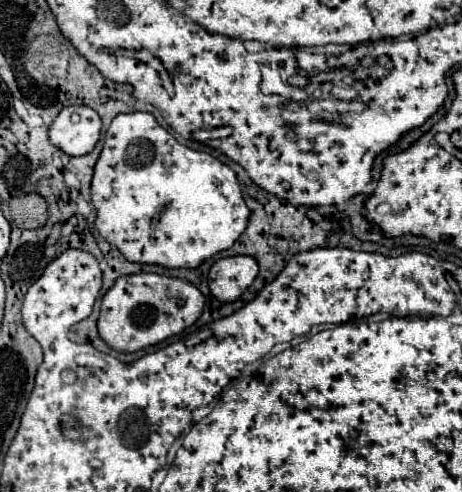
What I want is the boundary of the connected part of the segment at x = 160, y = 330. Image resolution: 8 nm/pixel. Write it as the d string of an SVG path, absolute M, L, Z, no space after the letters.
M143 271L137 275L119 277L115 285L105 293L97 327L101 339L111 349L133 353L157 345L181 333L185 327L191 327L199 319L203 305L205 297L193 283Z

